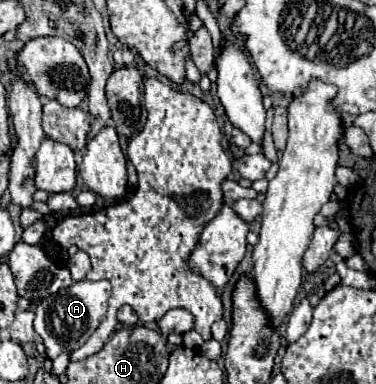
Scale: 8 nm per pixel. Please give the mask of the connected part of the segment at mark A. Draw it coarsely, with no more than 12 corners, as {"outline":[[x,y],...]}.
{"outline":[[80,280],[36,306],[50,360],[106,316],[110,282]]}

